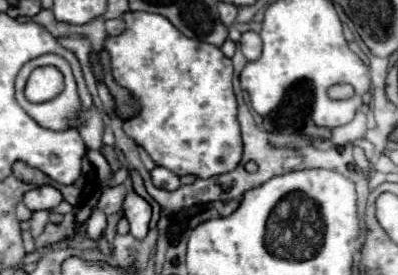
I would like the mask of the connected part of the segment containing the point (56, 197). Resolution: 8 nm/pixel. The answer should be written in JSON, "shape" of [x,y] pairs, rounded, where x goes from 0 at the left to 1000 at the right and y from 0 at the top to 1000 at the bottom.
{"shape":[[[108,673],[98,687],[78,687],[73,702],[63,702],[58,738],[78,760],[78,767],[128,767],[133,753],[143,753],[158,731],[153,702],[128,680],[128,673]]]}

